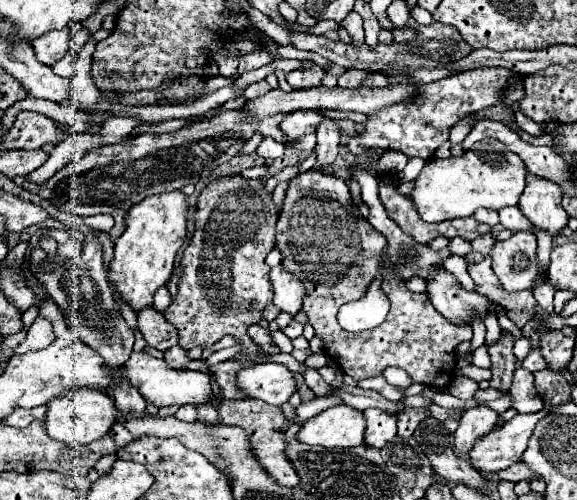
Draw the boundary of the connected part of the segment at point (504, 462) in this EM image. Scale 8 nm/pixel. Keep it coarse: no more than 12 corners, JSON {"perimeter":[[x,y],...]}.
{"perimeter":[[547,408],[517,414],[473,444],[469,464],[489,474],[519,462]]}

